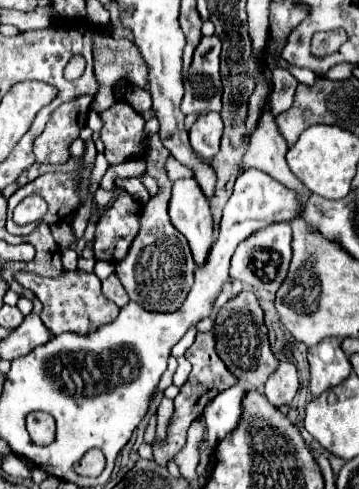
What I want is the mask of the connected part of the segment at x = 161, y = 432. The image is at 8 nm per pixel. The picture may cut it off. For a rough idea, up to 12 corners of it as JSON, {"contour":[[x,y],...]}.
{"contour":[[164,397],[156,412],[155,439],[166,439],[168,421],[174,412],[173,400]]}

